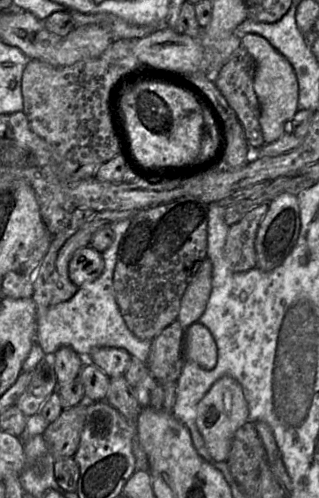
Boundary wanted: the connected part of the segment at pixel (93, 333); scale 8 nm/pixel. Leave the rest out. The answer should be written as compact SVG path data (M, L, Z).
M125 219L111 225L115 237L112 244L102 253L104 269L97 279L79 287L71 299L37 310L37 342L46 355L52 355L59 348L68 346L87 360L95 347L115 347L125 349L143 363L147 362L152 340L141 340L128 329L117 305L113 287L119 245L130 221Z

